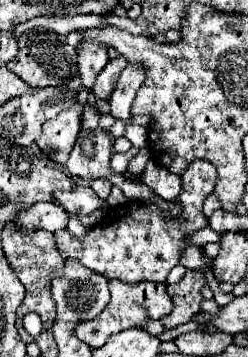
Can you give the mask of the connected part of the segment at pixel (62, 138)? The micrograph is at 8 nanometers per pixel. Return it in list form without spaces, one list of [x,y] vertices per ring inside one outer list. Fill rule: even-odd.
[[[81,89],[79,99],[73,107],[61,111],[55,119],[43,123],[43,135],[37,141],[37,147],[43,155],[47,155],[53,163],[65,163],[73,149],[73,143],[81,129],[81,115],[87,103],[87,89]]]

